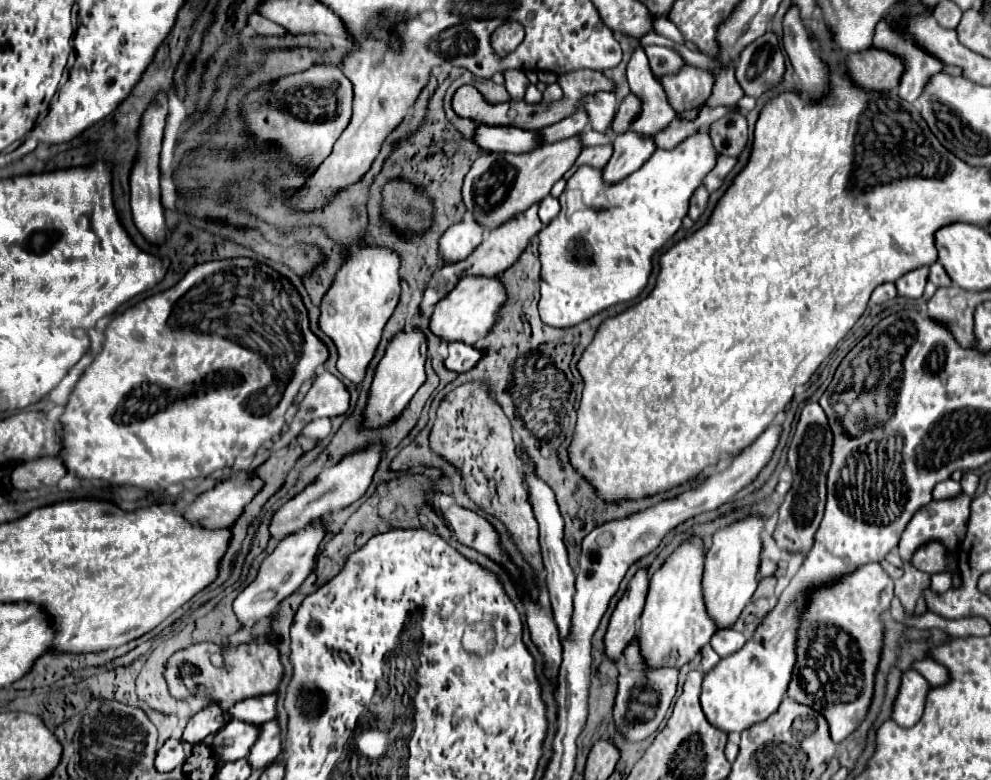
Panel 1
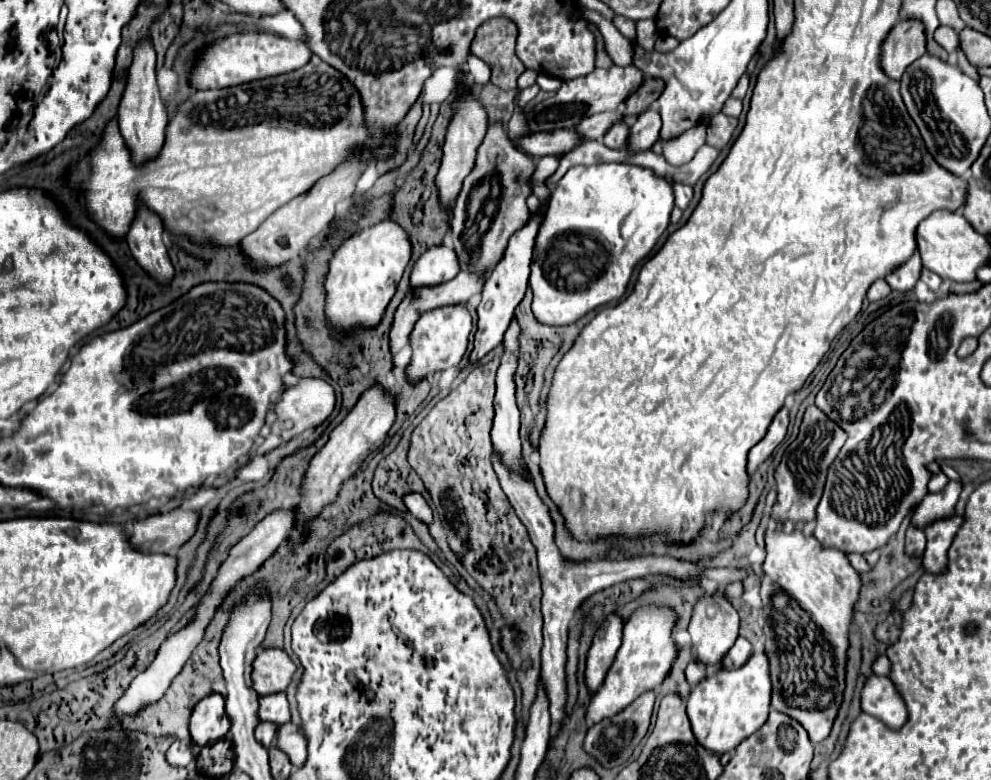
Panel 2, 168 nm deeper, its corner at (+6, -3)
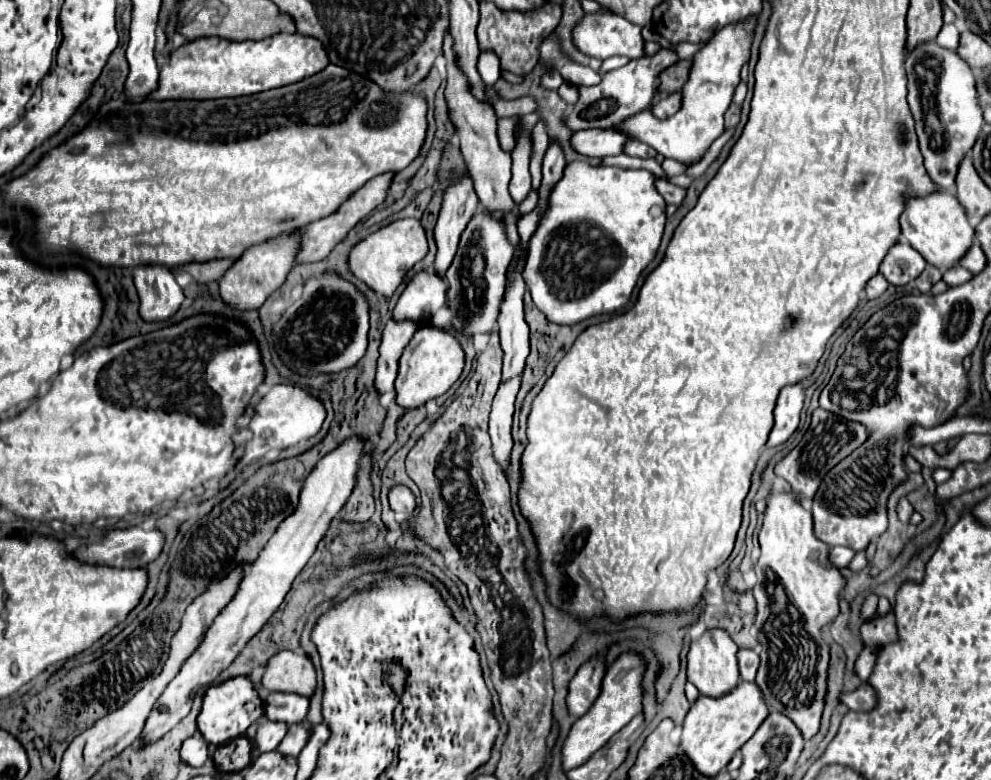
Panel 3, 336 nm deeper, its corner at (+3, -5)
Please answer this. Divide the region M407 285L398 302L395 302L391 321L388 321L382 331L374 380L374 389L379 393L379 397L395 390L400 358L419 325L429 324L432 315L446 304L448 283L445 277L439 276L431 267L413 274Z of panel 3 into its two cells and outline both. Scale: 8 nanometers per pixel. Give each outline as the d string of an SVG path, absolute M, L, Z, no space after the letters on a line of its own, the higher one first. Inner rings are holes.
M430 267L413 274L407 285L395 302L391 321L429 324L432 315L446 304L448 283L445 277L439 276Z
M408 320L388 321L381 335L374 389L379 397L395 390L399 361L419 325Z

